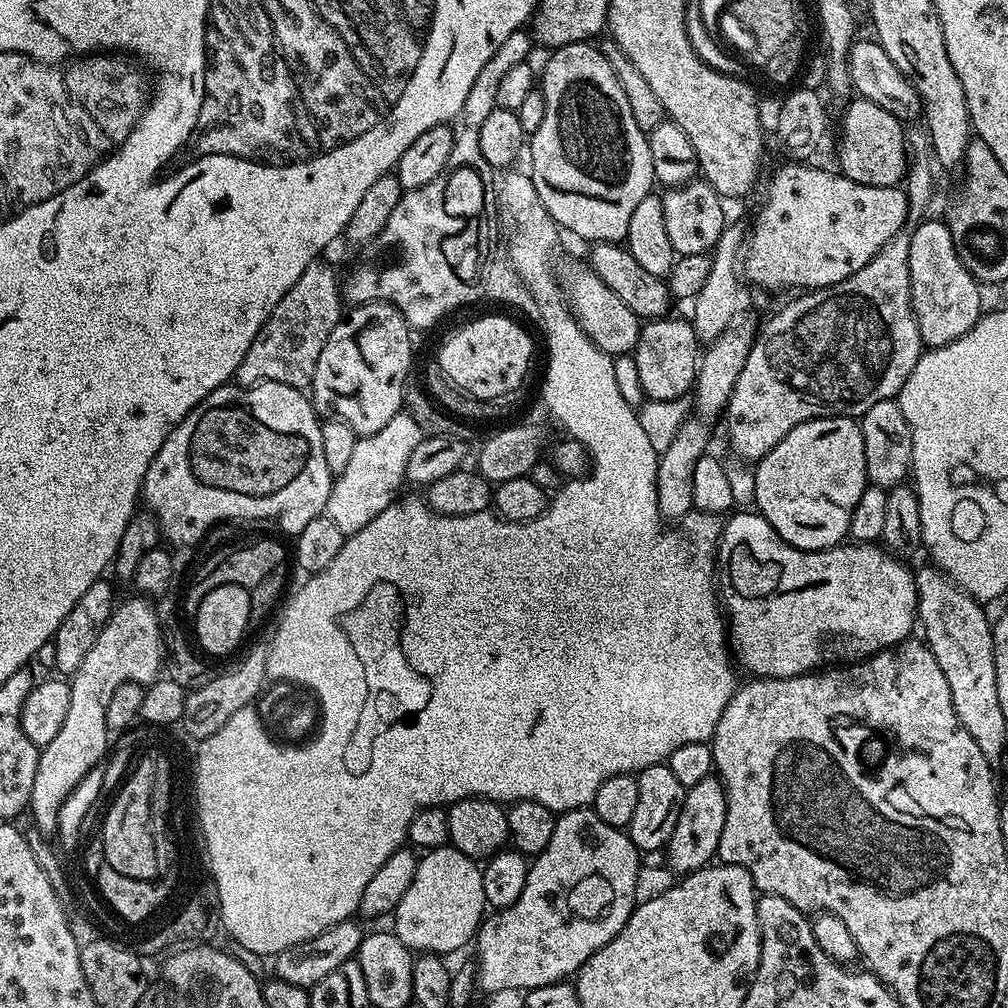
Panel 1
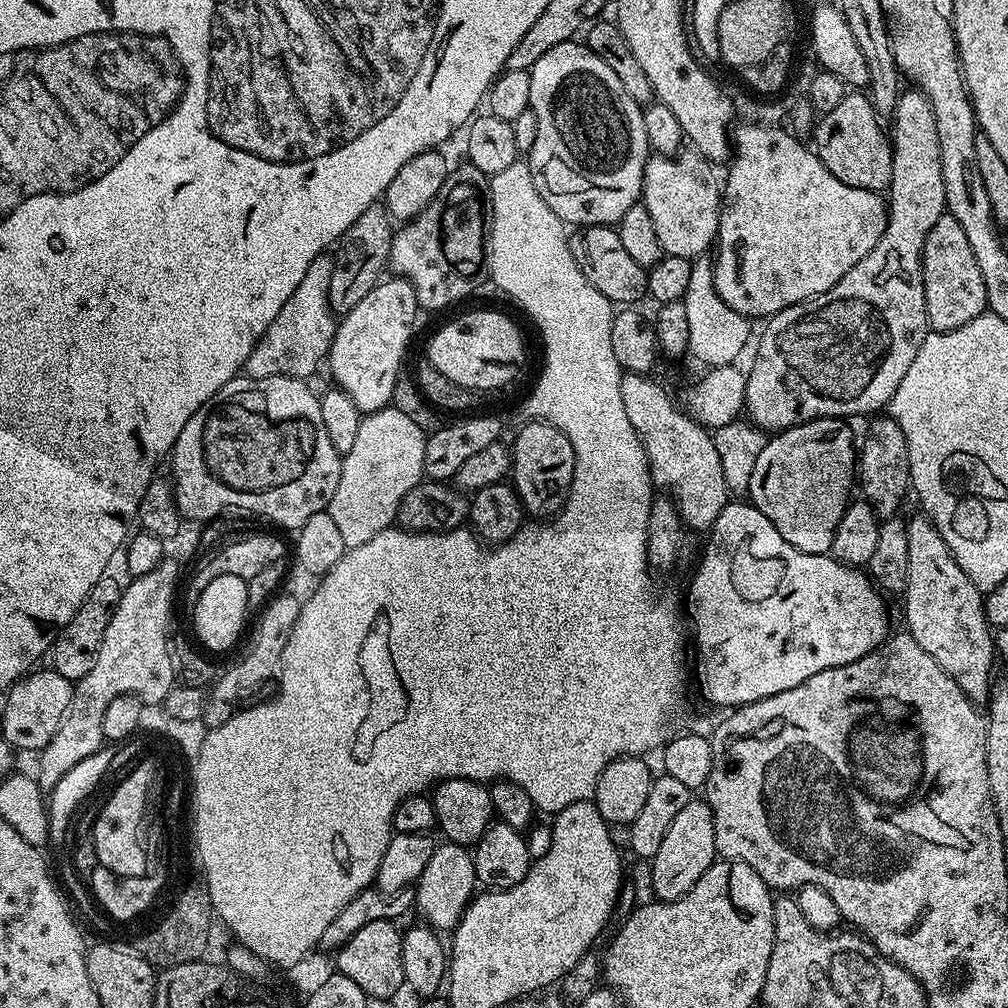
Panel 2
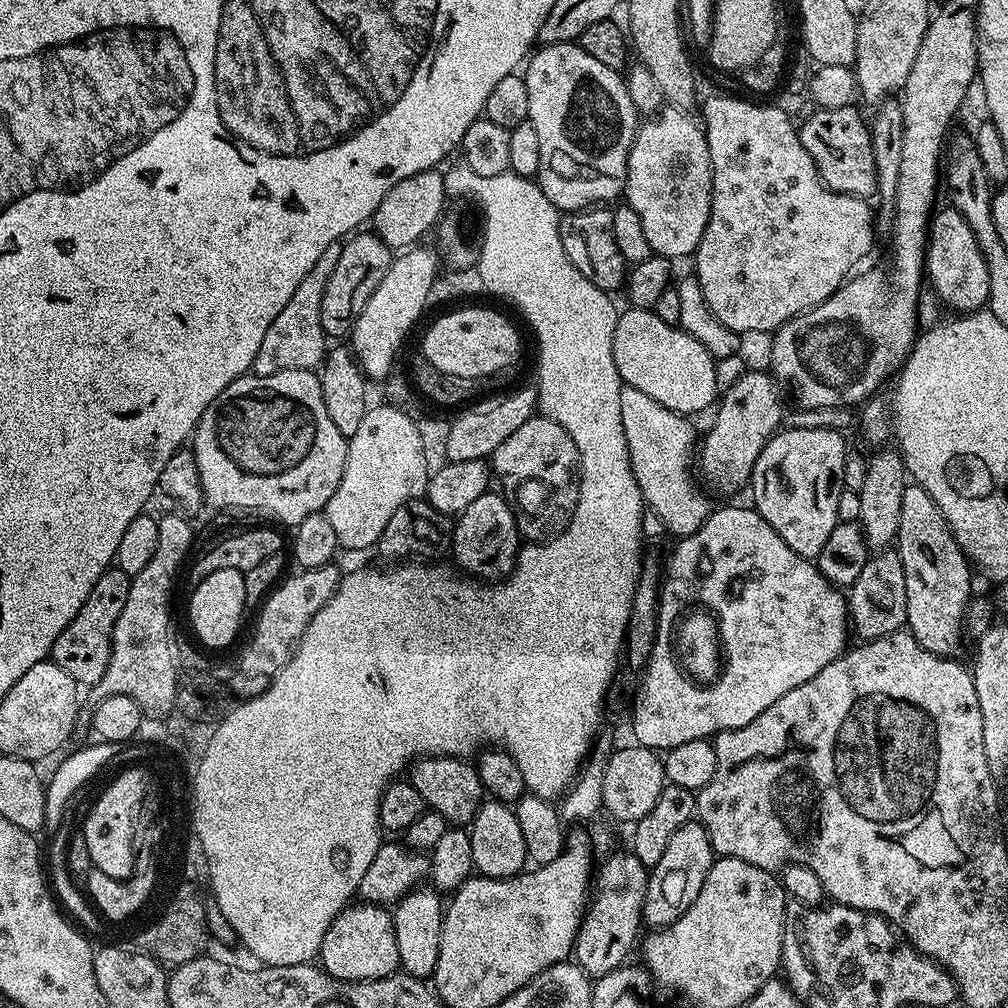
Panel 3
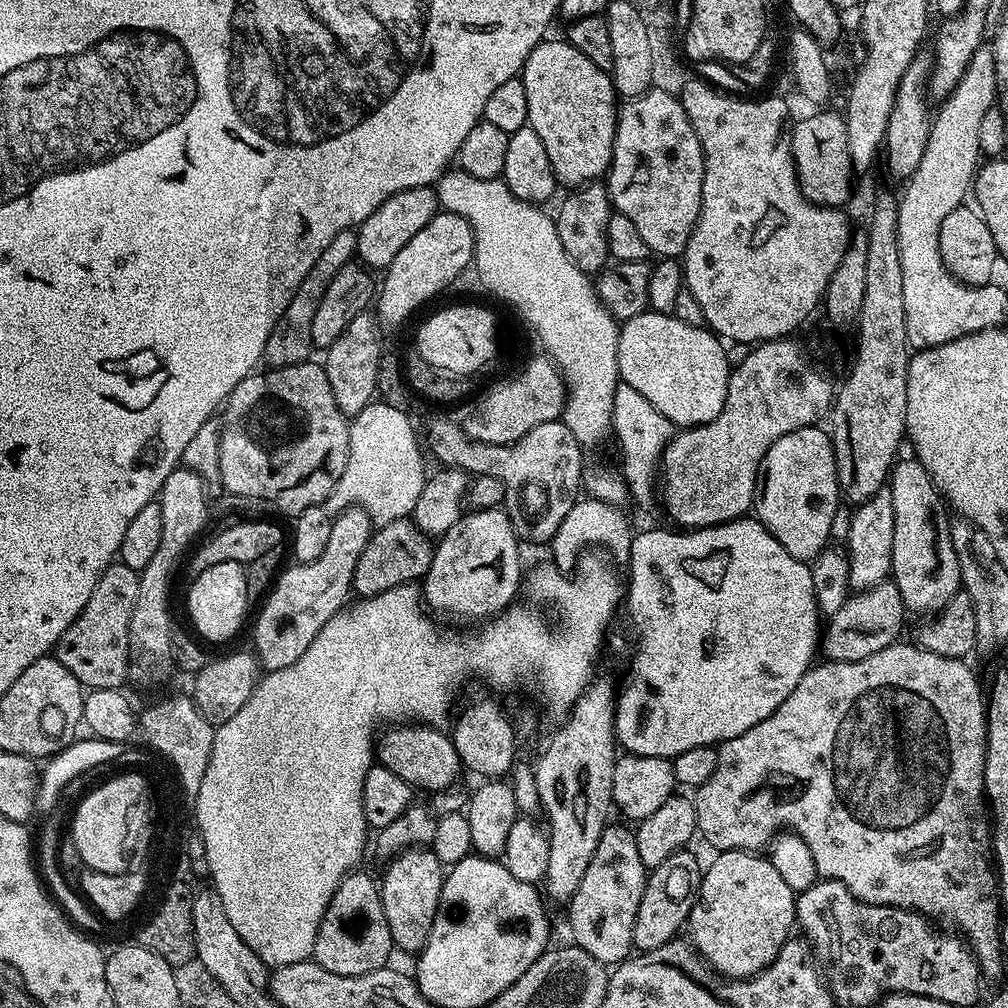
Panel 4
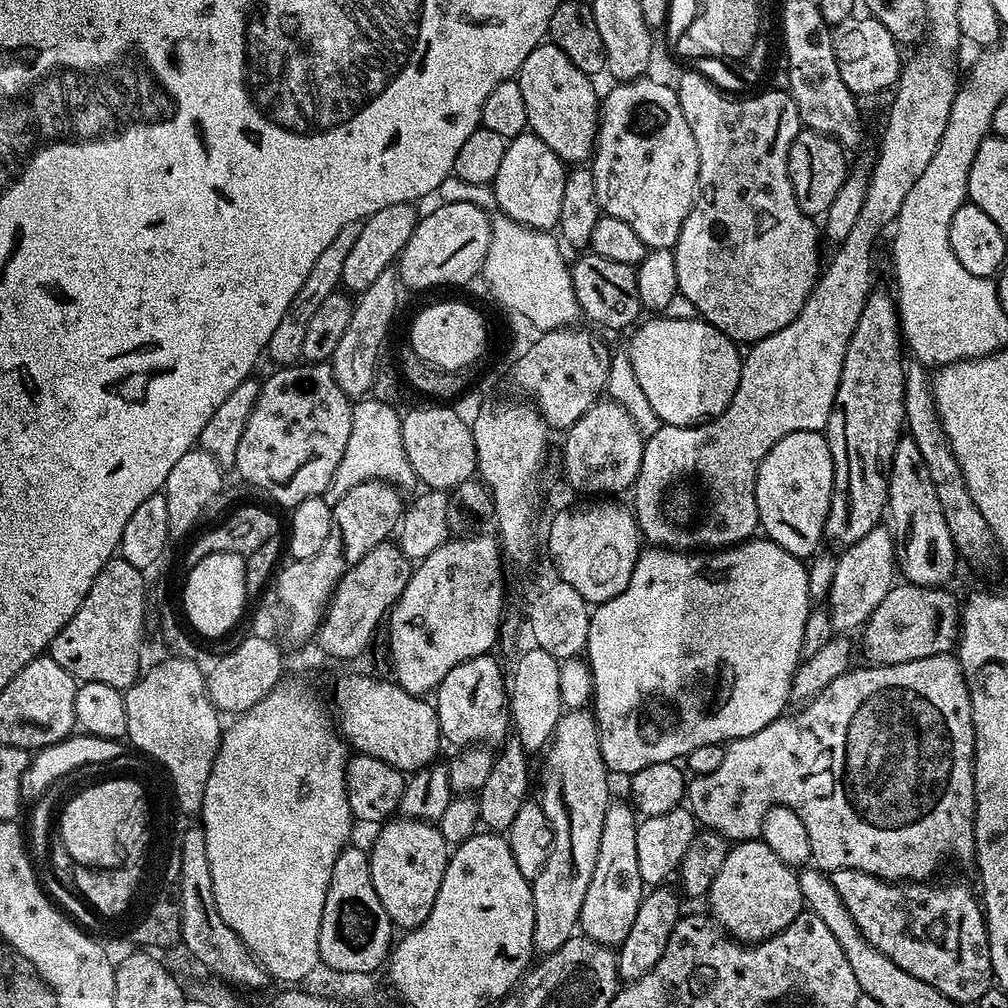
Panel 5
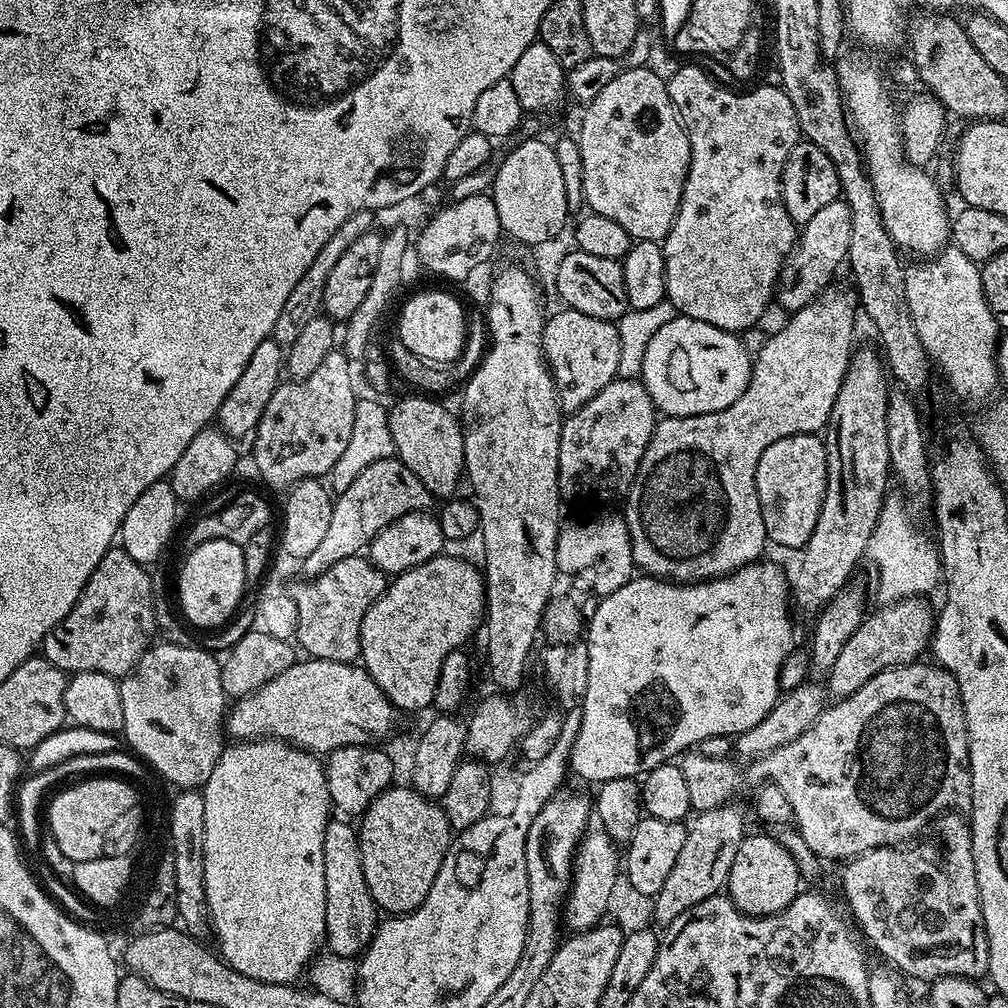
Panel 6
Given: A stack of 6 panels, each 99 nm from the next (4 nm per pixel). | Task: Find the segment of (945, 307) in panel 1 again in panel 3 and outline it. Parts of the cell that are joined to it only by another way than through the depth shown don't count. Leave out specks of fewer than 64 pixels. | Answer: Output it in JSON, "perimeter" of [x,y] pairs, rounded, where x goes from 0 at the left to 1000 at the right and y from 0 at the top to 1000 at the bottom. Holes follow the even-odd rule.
{"perimeter":[[[943,204],[930,209],[921,224],[921,249],[919,251],[919,278],[924,289],[938,303],[945,306],[945,311],[959,312],[971,310],[979,303],[982,292],[982,268],[978,268],[978,256],[970,248],[970,239],[962,228],[958,216]]]}

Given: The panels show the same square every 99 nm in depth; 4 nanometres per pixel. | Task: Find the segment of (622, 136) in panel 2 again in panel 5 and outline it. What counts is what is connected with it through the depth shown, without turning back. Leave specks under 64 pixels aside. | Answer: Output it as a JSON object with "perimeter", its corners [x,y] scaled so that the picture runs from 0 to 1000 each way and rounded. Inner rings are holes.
{"perimeter":[[[547,42],[535,44],[526,54],[522,54],[522,62],[518,62],[514,72],[518,97],[522,100],[522,117],[524,127],[554,157],[564,164],[571,165],[586,156],[591,145],[591,128],[595,125],[596,96],[591,96],[588,76],[577,73],[558,50]]]}

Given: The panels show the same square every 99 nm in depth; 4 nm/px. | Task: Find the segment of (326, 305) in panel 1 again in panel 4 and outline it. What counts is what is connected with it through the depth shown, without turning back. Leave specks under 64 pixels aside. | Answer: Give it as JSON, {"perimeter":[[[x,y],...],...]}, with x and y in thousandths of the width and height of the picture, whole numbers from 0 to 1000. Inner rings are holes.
{"perimeter":[[[348,226],[339,228],[339,232],[331,232],[327,244],[323,244],[319,252],[315,252],[315,260],[308,264],[308,272],[300,276],[300,284],[296,284],[292,296],[288,296],[288,304],[280,308],[280,315],[276,315],[272,327],[268,327],[268,335],[264,335],[261,360],[266,361],[267,366],[300,361],[309,354],[306,352],[311,352],[308,322],[312,319],[312,308],[315,308],[316,302],[319,301],[319,292],[323,292],[323,284],[327,284],[327,276],[331,276],[331,272],[335,272],[339,264],[350,261],[352,254],[353,232]]]}

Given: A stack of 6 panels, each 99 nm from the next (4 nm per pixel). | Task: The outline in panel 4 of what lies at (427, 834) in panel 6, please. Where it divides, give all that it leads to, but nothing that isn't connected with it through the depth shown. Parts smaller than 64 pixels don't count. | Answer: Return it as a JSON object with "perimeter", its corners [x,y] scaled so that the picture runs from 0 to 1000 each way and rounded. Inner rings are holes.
{"perimeter":[[[424,840],[406,841],[384,854],[381,874],[375,880],[379,891],[379,903],[383,907],[383,919],[387,919],[387,931],[394,941],[415,946],[427,931],[433,904],[437,898],[437,888],[442,868],[441,858],[438,857],[432,845]]]}

